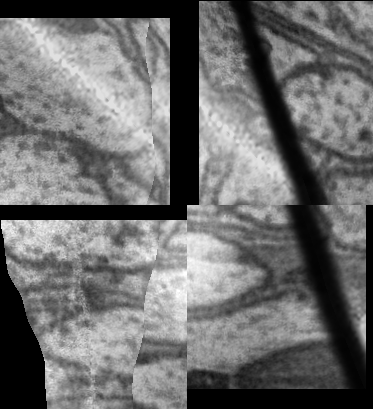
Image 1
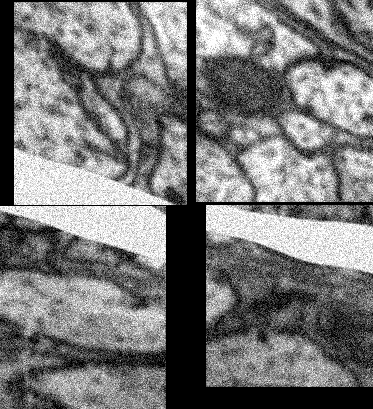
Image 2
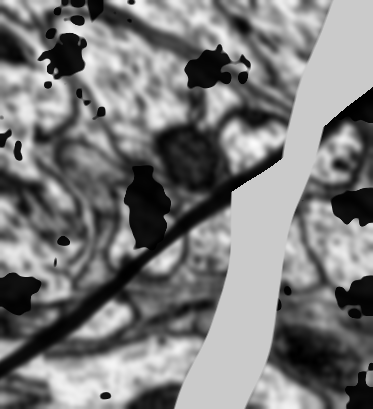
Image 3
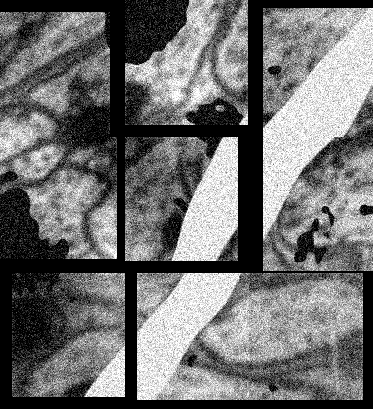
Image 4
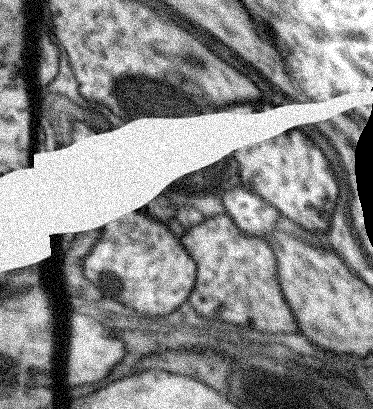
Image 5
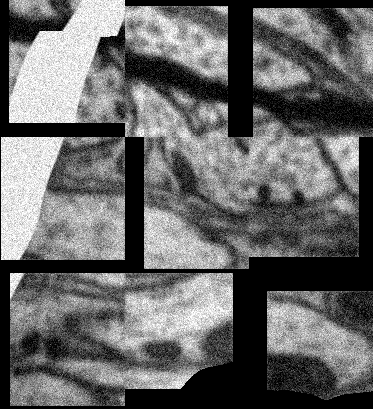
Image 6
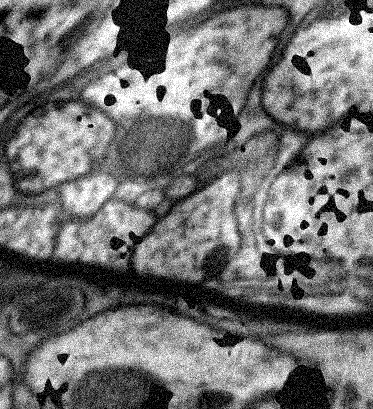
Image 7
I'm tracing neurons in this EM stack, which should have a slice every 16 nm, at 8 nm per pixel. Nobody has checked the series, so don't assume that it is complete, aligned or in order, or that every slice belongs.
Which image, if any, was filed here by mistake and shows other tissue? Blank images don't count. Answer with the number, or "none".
none

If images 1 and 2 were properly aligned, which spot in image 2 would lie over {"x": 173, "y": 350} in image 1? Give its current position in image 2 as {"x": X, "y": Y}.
{"x": 100, "y": 357}

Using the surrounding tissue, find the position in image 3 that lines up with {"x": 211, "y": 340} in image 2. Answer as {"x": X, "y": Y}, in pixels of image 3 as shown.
{"x": 113, "y": 348}

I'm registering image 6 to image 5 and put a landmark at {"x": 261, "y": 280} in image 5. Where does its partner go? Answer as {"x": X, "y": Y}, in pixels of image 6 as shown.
{"x": 300, "y": 151}

